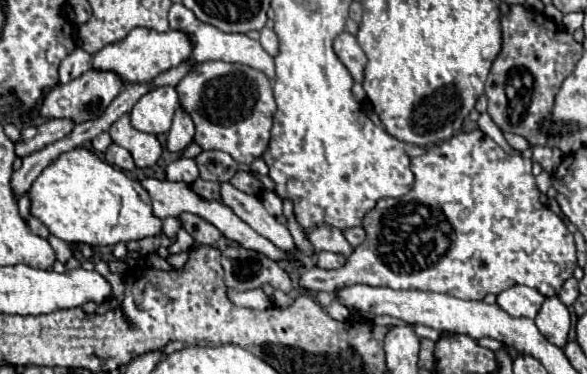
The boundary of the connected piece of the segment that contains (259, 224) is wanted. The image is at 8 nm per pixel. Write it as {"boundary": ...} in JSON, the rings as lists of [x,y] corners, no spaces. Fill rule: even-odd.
{"boundary":[[[230,182],[220,184],[220,194],[222,194],[224,204],[228,204],[258,234],[272,240],[280,250],[292,252],[296,248],[288,228],[284,224],[276,222],[276,218],[266,212],[266,208],[262,206],[262,202],[256,196],[234,188]]]}

